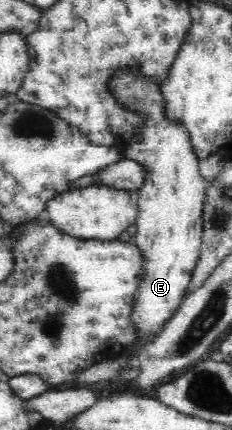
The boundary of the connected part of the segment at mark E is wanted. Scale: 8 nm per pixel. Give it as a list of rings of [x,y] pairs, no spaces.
[[[120,70],[110,80],[110,89],[126,107],[147,116],[147,122],[123,152],[124,158],[138,161],[146,169],[146,182],[138,190],[137,232],[132,239],[142,255],[142,267],[129,312],[134,344],[146,345],[162,332],[164,324],[184,300],[198,265],[203,235],[201,206],[207,184],[197,174],[199,160],[192,154],[188,133],[182,125],[176,126],[164,119],[160,84],[153,84],[137,70]]]

